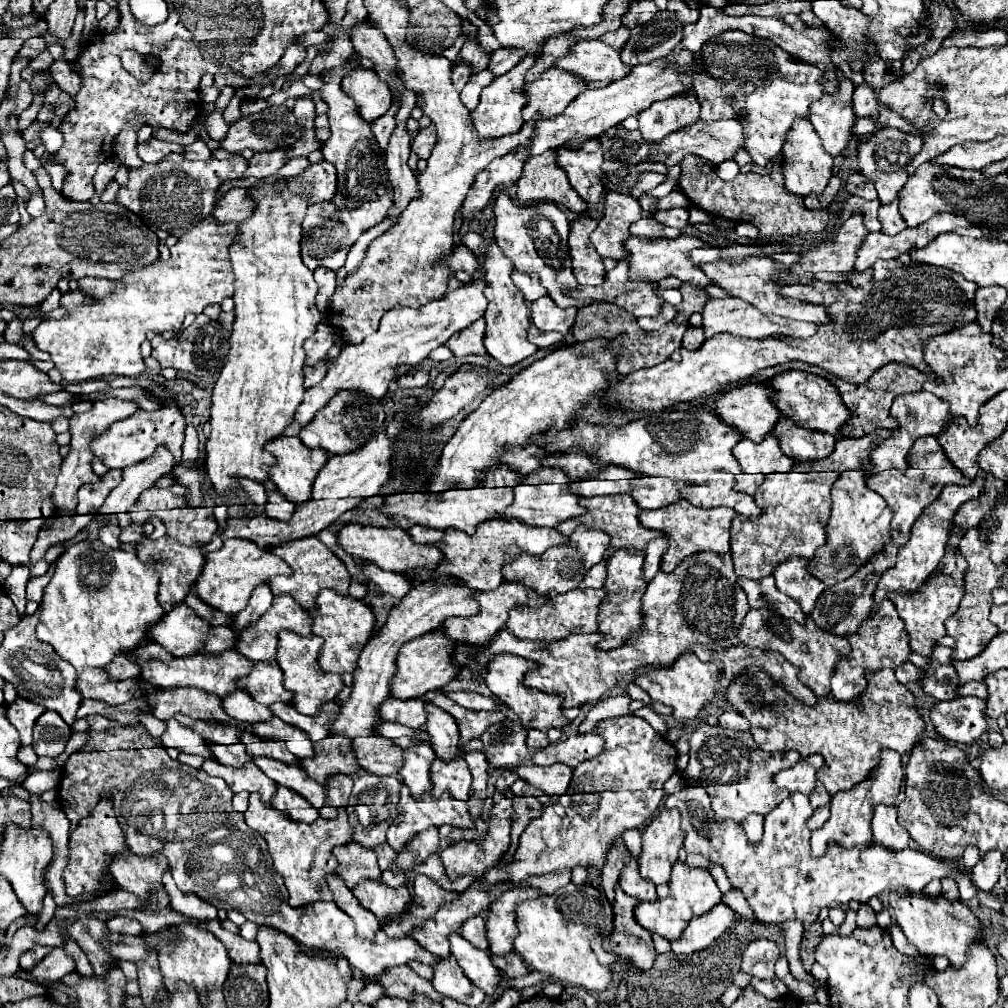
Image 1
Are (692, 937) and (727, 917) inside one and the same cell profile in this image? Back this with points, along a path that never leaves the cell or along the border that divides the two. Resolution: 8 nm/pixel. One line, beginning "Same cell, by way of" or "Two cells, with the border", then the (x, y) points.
Same cell, by way of (709, 926)

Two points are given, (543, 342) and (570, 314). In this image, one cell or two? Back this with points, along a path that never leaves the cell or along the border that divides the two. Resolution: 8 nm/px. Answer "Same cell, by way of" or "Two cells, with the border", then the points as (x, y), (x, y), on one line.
Two cells, with the border (531, 324), (534, 324), (536, 327), (538, 327), (540, 331), (560, 332), (562, 333), (562, 335), (565, 335)

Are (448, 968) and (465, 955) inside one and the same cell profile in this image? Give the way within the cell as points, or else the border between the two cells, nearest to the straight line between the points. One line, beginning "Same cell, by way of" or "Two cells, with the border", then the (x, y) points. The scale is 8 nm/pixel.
Two cells, with the border (451, 956), (456, 958), (466, 977), (476, 987), (479, 987), (479, 990), (484, 991), (487, 996)

